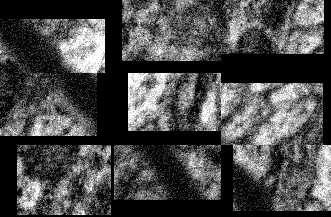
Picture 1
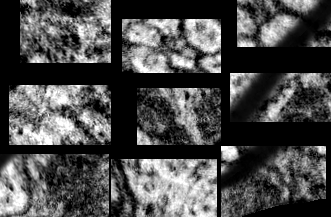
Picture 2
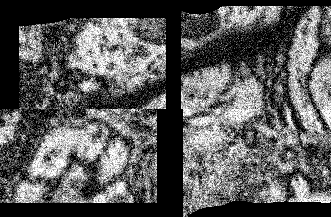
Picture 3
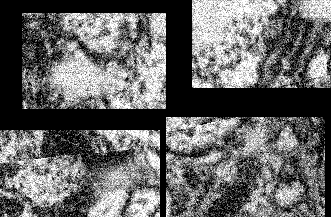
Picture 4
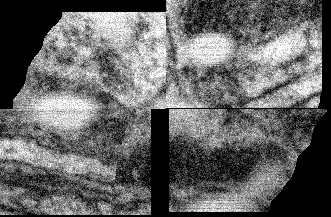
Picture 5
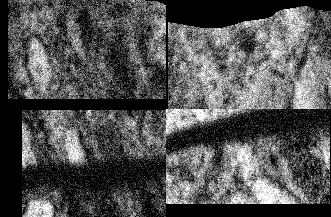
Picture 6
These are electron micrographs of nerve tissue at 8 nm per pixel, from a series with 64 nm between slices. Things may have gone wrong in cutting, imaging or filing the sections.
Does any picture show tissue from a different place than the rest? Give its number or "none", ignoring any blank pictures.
none

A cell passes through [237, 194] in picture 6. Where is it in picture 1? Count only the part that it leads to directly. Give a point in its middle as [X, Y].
[42, 128]

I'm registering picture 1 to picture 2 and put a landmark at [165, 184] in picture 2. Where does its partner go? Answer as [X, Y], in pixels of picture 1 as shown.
[92, 66]

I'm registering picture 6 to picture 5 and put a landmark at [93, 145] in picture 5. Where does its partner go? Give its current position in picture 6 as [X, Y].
[93, 150]

